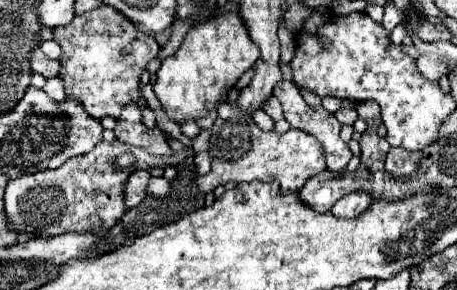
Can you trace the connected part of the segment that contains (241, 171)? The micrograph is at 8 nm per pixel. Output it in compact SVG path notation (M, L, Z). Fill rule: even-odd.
M217 119L211 129L209 139L209 155L211 155L211 171L203 177L197 177L199 189L203 193L213 191L227 181L279 181L281 193L299 191L305 181L313 175L325 171L325 151L321 151L321 143L313 139L313 135L289 129L287 133L277 135L275 131L263 131L255 121L229 123Z

